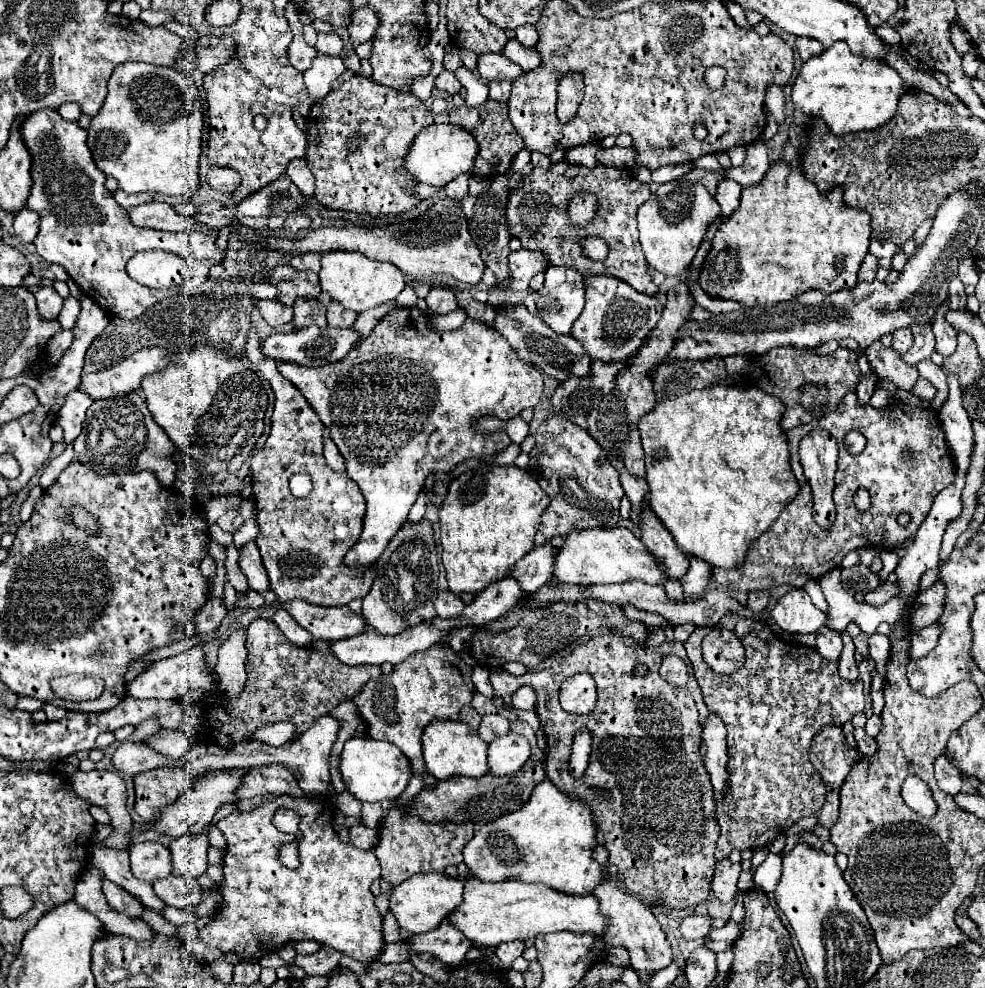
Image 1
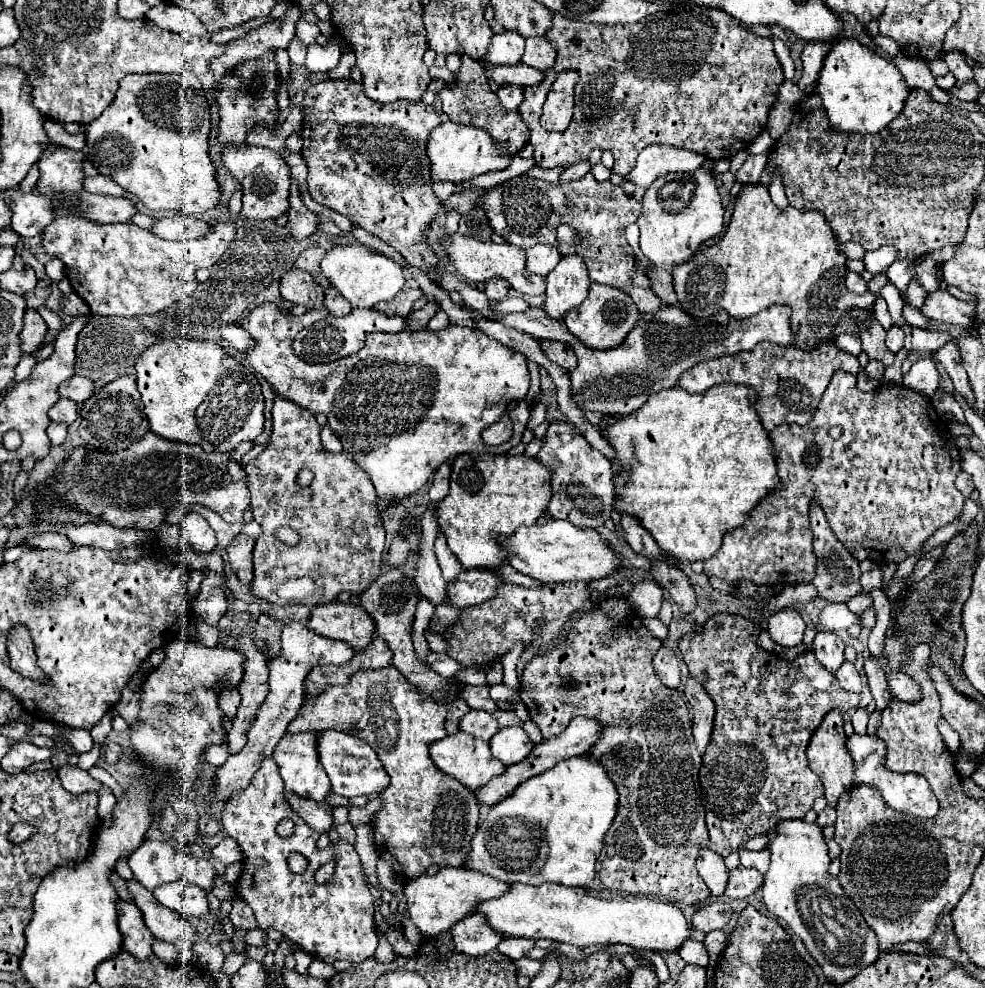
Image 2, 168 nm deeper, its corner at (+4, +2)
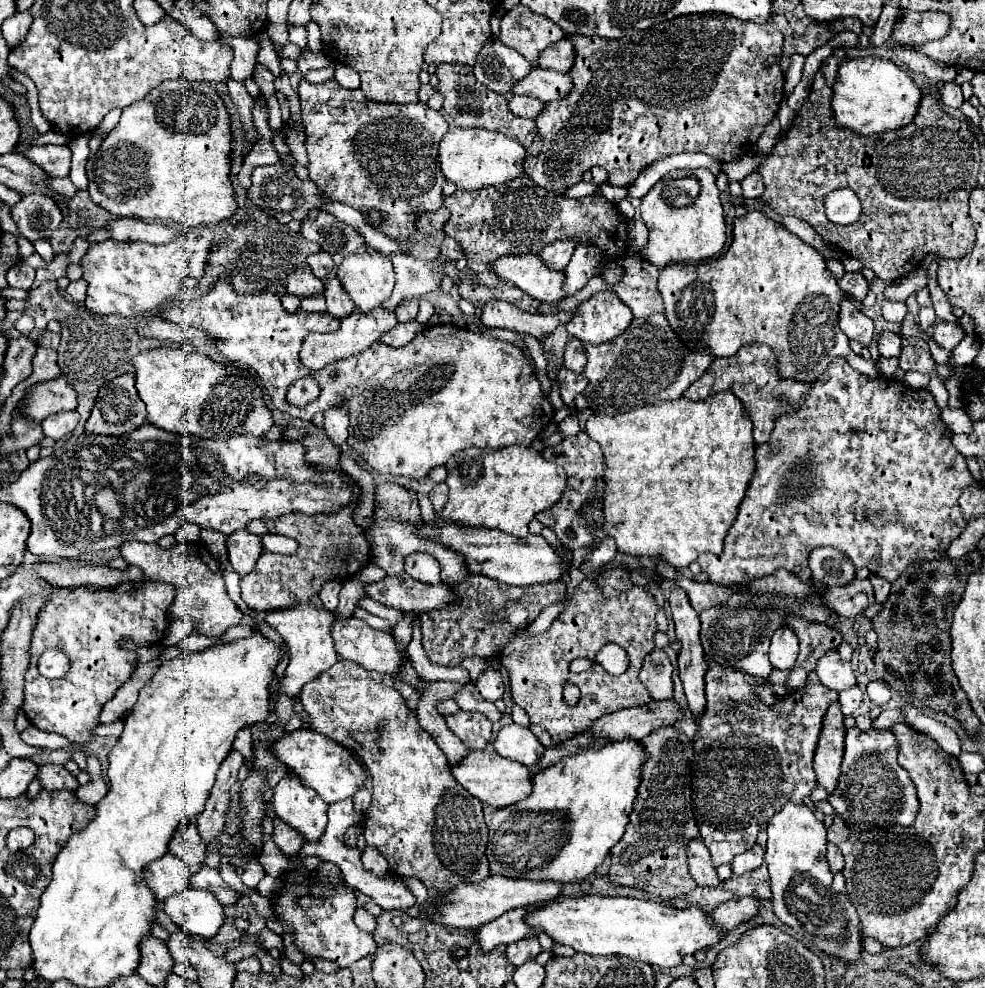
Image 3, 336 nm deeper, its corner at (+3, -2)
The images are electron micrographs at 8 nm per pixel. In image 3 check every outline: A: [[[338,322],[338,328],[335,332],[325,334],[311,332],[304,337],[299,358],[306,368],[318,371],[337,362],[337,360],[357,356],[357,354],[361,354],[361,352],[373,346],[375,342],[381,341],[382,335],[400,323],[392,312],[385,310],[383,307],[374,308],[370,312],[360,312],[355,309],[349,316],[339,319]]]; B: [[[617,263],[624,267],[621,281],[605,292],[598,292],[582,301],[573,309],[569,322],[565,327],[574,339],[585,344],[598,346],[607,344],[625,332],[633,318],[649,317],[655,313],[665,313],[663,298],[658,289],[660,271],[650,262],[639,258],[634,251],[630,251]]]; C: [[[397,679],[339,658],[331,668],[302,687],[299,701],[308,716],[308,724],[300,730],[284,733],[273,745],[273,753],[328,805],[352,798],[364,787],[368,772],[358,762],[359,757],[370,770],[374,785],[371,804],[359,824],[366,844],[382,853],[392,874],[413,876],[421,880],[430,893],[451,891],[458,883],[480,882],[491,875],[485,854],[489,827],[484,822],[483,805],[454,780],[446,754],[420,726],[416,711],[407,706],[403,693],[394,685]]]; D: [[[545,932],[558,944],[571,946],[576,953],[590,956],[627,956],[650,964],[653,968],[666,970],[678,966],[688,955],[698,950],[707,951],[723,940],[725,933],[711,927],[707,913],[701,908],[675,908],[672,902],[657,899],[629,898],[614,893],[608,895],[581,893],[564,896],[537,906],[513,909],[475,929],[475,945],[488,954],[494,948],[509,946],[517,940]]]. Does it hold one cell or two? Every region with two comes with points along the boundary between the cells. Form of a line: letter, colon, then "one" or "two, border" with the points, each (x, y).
A: one
B: two, border (612, 288), (612, 291), (634, 317)
C: two, border (305, 726), (336, 740), (357, 756)
D: two, border (532, 907), (523, 918), (523, 921), (538, 931)

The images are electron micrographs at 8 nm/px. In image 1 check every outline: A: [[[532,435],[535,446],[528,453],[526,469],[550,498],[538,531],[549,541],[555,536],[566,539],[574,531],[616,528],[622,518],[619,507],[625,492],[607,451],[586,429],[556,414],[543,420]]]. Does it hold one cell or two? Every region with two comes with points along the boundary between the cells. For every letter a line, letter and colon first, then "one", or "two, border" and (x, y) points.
A: one

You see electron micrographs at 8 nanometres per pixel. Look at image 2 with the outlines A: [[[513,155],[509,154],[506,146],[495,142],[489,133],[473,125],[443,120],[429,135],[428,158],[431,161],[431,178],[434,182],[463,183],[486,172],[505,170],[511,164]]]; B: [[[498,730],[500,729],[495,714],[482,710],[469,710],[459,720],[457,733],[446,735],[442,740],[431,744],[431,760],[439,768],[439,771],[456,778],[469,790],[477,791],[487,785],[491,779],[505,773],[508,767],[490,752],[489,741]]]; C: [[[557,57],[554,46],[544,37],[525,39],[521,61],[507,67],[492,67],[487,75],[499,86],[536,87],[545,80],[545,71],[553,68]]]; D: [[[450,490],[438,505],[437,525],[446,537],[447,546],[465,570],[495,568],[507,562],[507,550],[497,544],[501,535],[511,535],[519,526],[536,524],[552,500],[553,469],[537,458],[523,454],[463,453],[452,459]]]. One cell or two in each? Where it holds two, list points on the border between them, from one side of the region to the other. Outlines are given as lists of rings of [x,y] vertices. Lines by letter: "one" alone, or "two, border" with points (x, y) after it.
A: one
B: two, border (458, 731), (464, 731), (488, 743)
C: two, border (520, 62), (523, 61), (543, 72)
D: one

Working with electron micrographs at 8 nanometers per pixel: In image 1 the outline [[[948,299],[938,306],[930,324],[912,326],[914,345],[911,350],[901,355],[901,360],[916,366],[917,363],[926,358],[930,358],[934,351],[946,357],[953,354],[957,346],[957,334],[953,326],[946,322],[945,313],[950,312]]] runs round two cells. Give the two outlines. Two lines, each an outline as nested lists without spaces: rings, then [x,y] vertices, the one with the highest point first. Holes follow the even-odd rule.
[[[945,299],[936,309],[930,323],[936,341],[936,351],[944,357],[953,354],[957,346],[958,331],[955,331],[955,328],[950,326],[945,318],[945,313],[950,312],[950,305],[949,300]]]
[[[931,324],[914,325],[912,331],[915,337],[914,345],[911,350],[901,355],[901,360],[909,366],[916,366],[919,361],[930,358],[934,354],[936,341]]]

